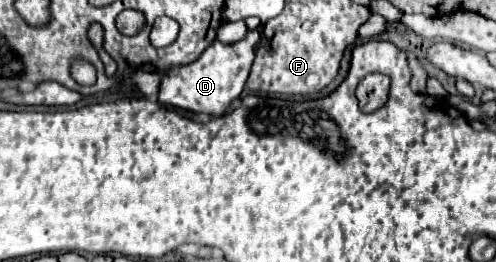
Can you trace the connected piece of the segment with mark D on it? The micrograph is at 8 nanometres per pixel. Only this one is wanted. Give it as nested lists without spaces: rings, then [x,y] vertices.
[[[258,29],[248,31],[242,41],[236,43],[220,43],[214,41],[200,57],[198,61],[186,65],[186,67],[174,67],[174,71],[166,71],[162,75],[162,85],[158,93],[158,101],[164,105],[174,105],[180,109],[188,109],[194,113],[208,113],[214,117],[224,115],[232,101],[240,97],[244,83],[248,79],[256,47],[260,43]]]

